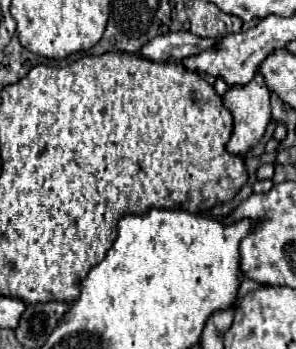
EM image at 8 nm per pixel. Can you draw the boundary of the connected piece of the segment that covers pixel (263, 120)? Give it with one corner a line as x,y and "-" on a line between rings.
255,74
255,78
243,88
229,88
223,96
223,104
235,120
231,140
227,142
227,152
245,156
255,148
255,144
259,144
271,122
269,90
263,76

